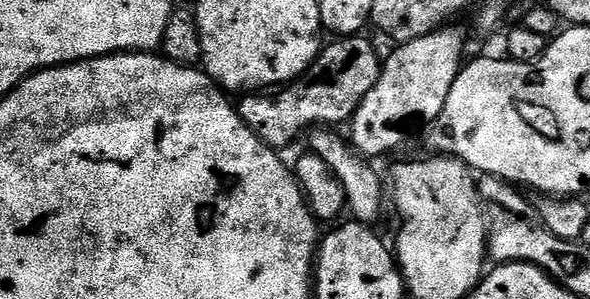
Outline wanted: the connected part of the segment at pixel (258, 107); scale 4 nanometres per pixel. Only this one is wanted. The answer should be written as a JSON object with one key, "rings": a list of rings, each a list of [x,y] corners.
{"rings":[[[354,35],[352,37],[343,37],[340,39],[333,39],[333,42],[326,44],[324,48],[322,48],[321,54],[313,60],[313,64],[310,65],[309,70],[305,73],[302,73],[300,77],[297,78],[296,81],[284,86],[280,91],[274,92],[277,93],[274,97],[265,97],[269,95],[262,95],[260,92],[253,91],[248,95],[242,96],[245,97],[242,101],[238,100],[236,102],[237,113],[243,119],[243,123],[247,123],[256,133],[259,135],[259,139],[265,145],[271,145],[274,149],[281,151],[284,150],[284,145],[289,145],[293,140],[296,139],[297,136],[300,135],[301,129],[305,129],[304,131],[312,130],[314,127],[337,127],[340,126],[340,121],[348,122],[350,118],[352,118],[353,114],[357,112],[357,108],[361,105],[361,100],[367,95],[367,91],[371,91],[371,87],[375,87],[375,83],[379,79],[379,75],[381,74],[381,67],[383,64],[382,54],[377,54],[377,49],[372,45],[371,42],[365,38],[365,35]]]}

